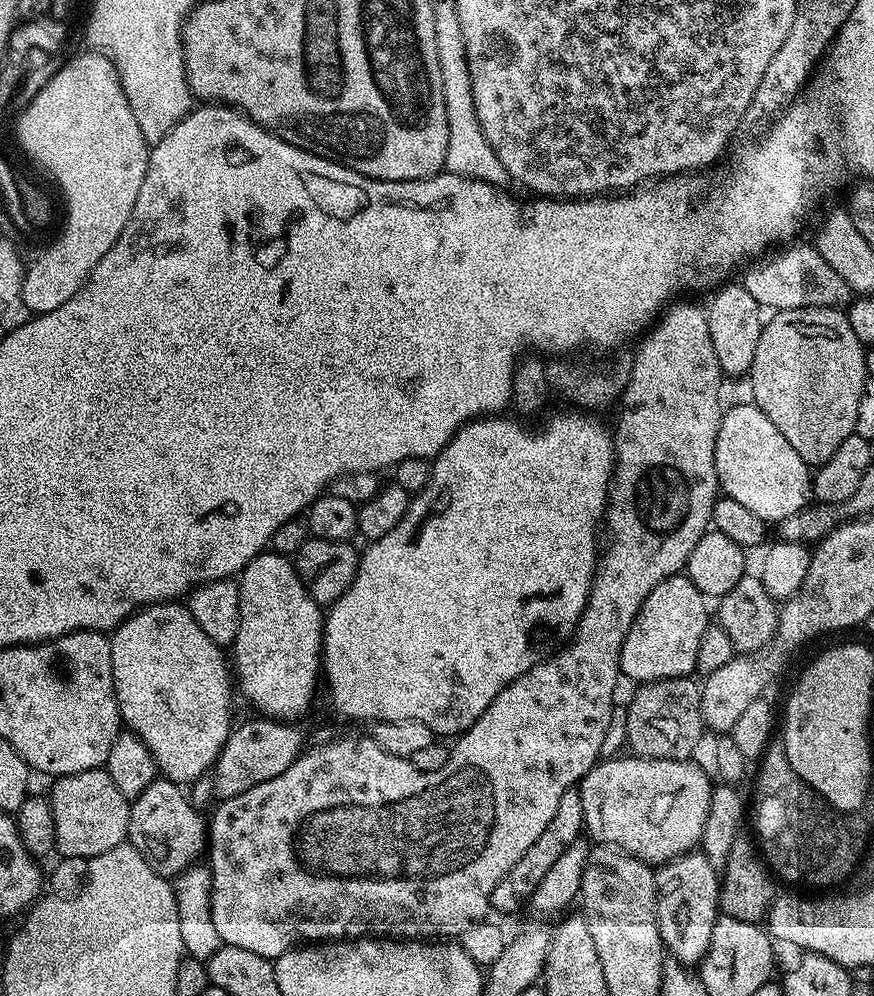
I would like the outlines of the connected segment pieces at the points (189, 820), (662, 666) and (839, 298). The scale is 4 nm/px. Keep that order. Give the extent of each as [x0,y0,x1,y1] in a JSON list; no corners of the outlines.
[[129,778,207,878],[620,574,710,685],[742,243,854,312]]

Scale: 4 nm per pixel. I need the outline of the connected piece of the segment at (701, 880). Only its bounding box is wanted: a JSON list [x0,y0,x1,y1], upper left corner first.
[655,850,720,966]

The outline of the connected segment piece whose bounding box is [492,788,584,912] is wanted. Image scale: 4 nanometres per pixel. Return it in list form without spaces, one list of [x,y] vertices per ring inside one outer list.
[[[571,788],[566,790],[566,794],[562,794],[558,814],[554,814],[550,826],[546,826],[546,830],[542,830],[538,842],[534,842],[534,846],[530,846],[530,850],[526,850],[526,854],[522,854],[522,858],[518,858],[518,862],[508,871],[506,878],[502,878],[502,882],[498,882],[498,886],[494,886],[492,908],[500,912],[516,912],[523,904],[525,907],[531,901],[534,890],[538,890],[538,882],[542,882],[542,878],[546,878],[550,866],[554,866],[554,862],[558,862],[562,850],[569,848],[575,840],[581,839],[583,832],[582,798],[576,788]]]

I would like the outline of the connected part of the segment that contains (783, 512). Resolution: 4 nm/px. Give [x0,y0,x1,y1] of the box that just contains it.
[714,402,813,522]

